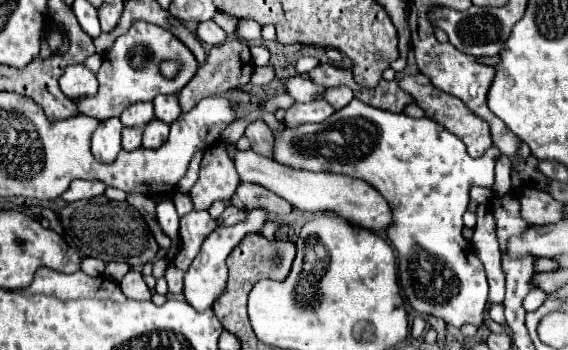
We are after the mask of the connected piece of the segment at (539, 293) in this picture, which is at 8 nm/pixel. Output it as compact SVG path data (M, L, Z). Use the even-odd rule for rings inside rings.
M533 289L530 291L523 300L523 307L527 312L535 311L548 297L544 291L540 289Z

